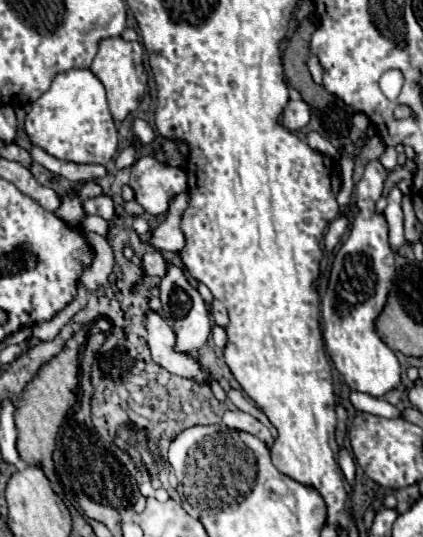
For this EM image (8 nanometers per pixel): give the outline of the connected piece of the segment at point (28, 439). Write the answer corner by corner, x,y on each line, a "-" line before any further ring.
78,331
62,349
62,353
46,363
38,375
26,385
18,409
16,409
16,429
18,429
18,453
28,465
36,465
44,469
46,477
50,479
54,491
64,497
64,491
58,483
58,477
54,473
54,463
52,463
52,451
56,447
56,437
60,431
60,425
66,417
66,413
72,409
76,403
76,393
78,393
78,357
80,349
86,343
86,331

